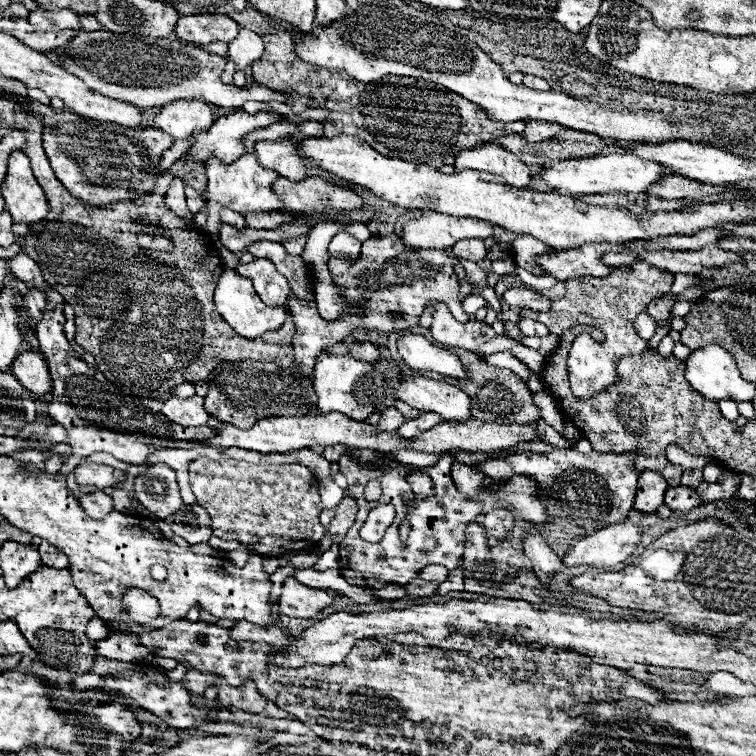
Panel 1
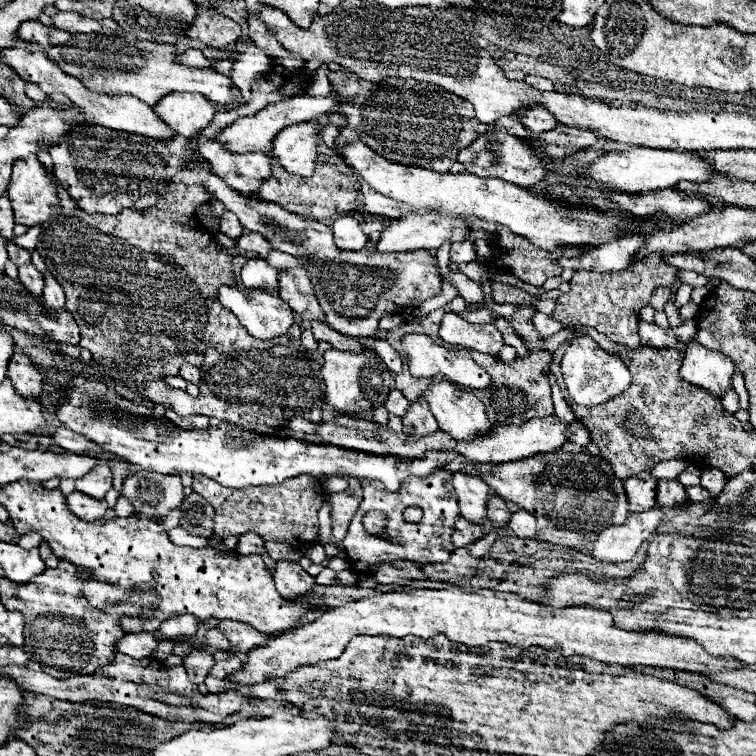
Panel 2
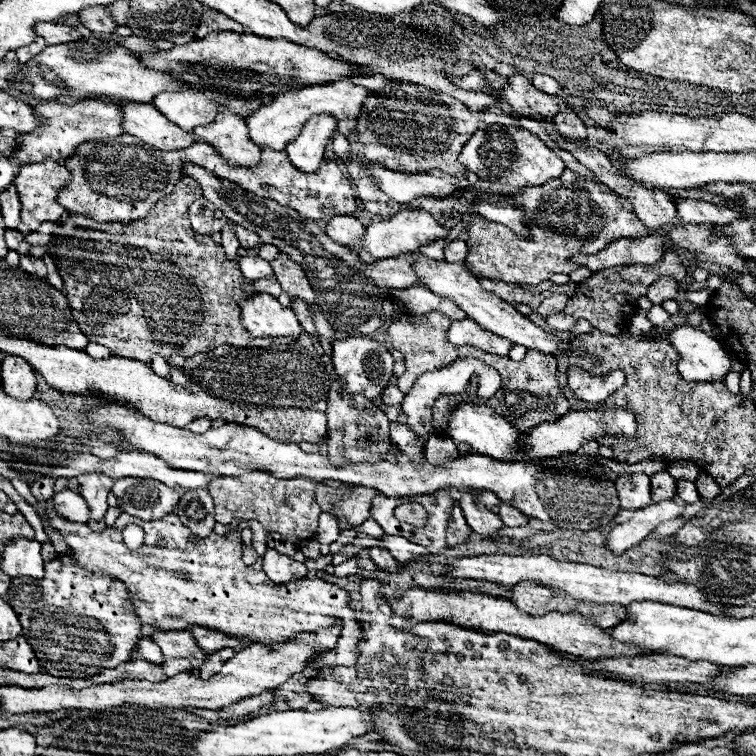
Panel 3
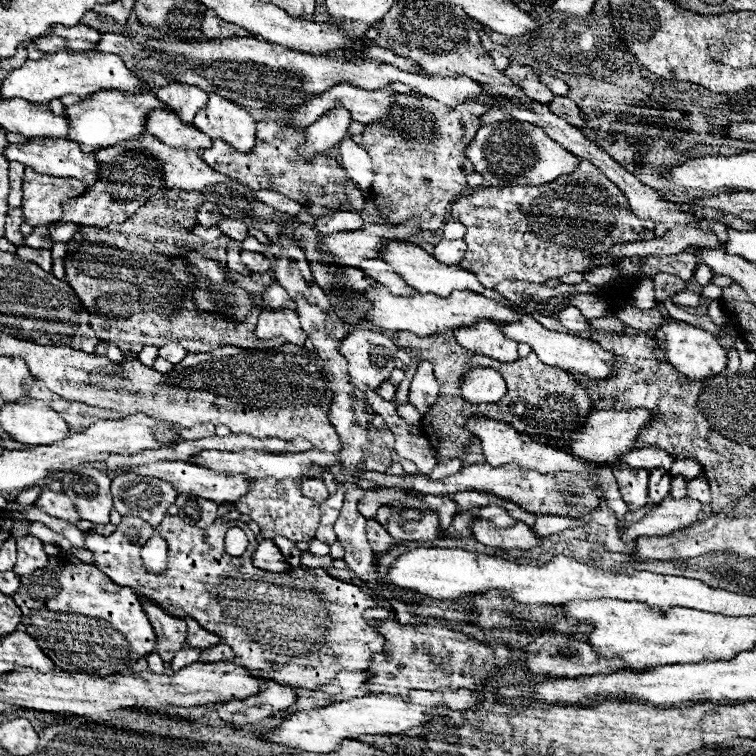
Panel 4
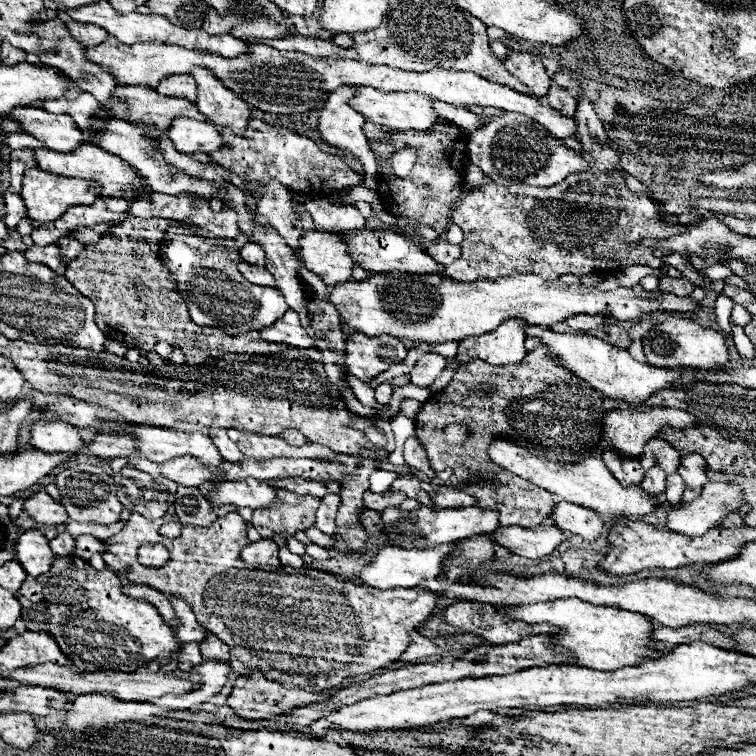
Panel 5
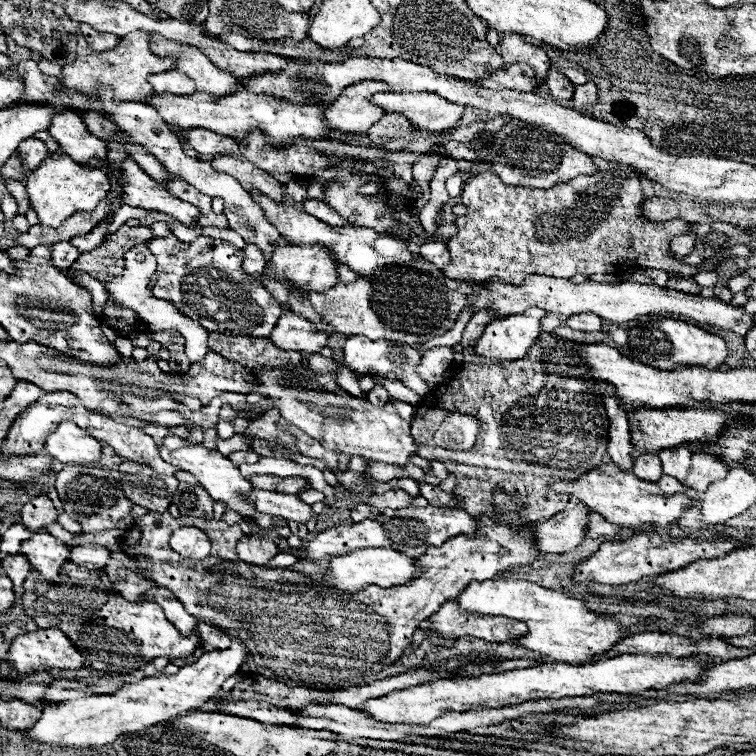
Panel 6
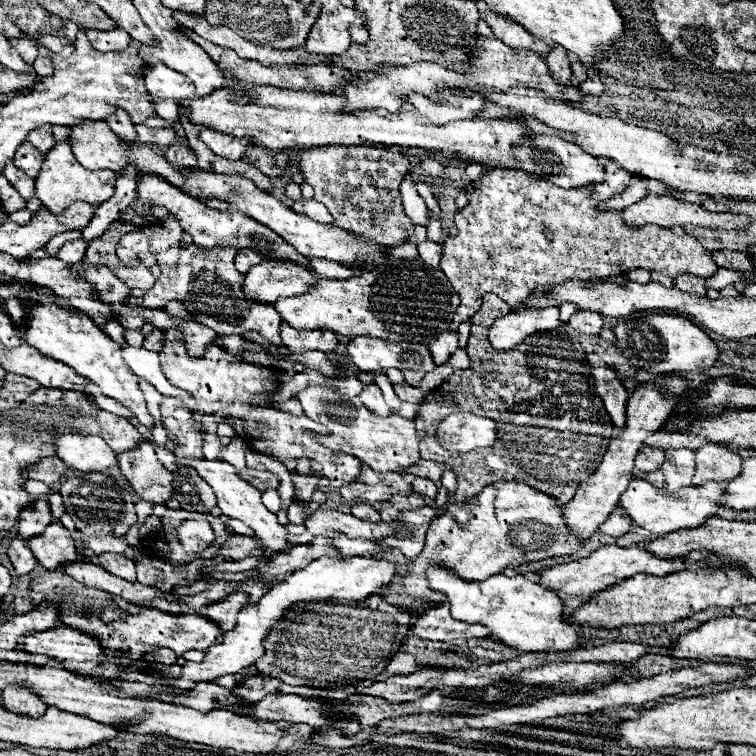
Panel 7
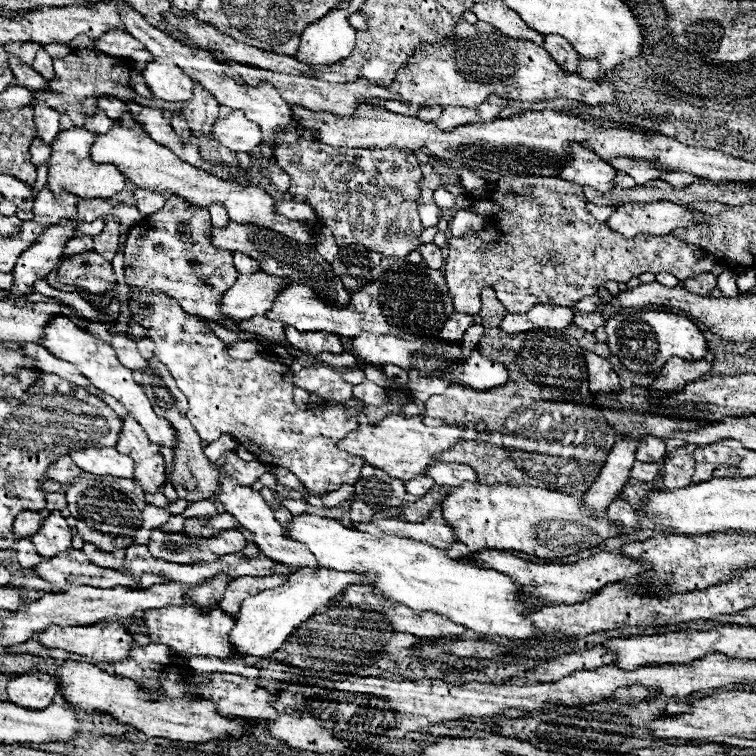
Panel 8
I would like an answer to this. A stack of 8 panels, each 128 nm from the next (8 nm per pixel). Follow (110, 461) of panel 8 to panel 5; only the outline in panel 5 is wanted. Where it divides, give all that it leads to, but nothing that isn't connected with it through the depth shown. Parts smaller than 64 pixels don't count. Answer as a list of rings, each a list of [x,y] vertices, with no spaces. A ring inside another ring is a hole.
[[[62,420],[52,422],[32,422],[30,428],[30,446],[42,452],[74,452],[82,446],[78,430]]]

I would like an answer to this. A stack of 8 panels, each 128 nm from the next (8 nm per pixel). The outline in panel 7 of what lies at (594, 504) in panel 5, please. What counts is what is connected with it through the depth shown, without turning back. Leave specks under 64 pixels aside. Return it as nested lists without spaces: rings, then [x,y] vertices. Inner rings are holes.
[[[634,470],[630,484],[626,488],[626,492],[620,496],[620,508],[624,508],[624,512],[630,516],[630,520],[648,530],[654,532],[658,536],[670,534],[674,530],[688,530],[688,528],[698,528],[702,526],[702,522],[710,516],[736,516],[736,512],[730,510],[722,510],[718,506],[718,498],[722,496],[722,488],[726,486],[726,482],[708,482],[706,486],[686,486],[680,488],[676,492],[668,492],[666,488],[656,488],[650,482],[646,482],[638,470]]]

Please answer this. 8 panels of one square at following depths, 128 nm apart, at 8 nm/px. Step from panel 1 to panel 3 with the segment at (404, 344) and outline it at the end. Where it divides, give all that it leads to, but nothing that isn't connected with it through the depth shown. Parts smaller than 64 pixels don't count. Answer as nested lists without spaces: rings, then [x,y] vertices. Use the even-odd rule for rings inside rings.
[[[458,358],[456,362],[452,362],[448,366],[442,366],[438,370],[420,374],[416,378],[412,390],[406,394],[406,398],[402,402],[402,412],[408,418],[406,426],[414,434],[418,434],[418,436],[432,436],[434,434],[432,406],[434,406],[434,400],[442,394],[442,390],[468,390],[468,394],[476,392],[476,396],[486,400],[486,398],[494,396],[500,390],[500,374],[494,368],[490,368],[484,362],[480,362],[478,358]]]

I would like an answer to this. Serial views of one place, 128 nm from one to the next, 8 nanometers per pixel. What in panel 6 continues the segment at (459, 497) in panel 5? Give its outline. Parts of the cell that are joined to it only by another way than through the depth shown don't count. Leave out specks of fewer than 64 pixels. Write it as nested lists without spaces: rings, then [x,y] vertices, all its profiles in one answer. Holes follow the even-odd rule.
[[[420,484],[420,496],[424,496],[432,506],[456,506],[454,492],[444,492],[432,484]]]

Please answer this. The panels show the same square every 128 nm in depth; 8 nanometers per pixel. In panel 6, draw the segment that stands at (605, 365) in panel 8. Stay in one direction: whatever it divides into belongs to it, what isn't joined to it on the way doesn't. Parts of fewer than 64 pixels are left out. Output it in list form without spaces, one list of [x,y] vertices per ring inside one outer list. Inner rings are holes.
[[[604,394],[604,404],[608,410],[608,420],[610,420],[610,432],[608,432],[608,456],[610,460],[624,472],[630,472],[634,466],[634,460],[638,458],[638,452],[634,450],[630,442],[630,430],[628,430],[628,420],[622,402],[618,398],[612,398]]]

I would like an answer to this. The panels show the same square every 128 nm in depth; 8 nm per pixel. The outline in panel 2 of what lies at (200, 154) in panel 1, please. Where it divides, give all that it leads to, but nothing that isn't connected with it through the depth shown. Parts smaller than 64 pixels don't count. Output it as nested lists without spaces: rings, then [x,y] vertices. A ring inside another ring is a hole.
[[[308,94],[294,96],[294,98],[282,98],[276,104],[268,104],[266,108],[262,108],[254,116],[238,118],[234,124],[222,128],[222,132],[218,136],[214,136],[214,140],[218,140],[222,146],[226,146],[226,150],[236,152],[236,154],[254,152],[254,150],[270,152],[272,150],[272,140],[274,140],[274,136],[280,130],[284,130],[284,128],[288,128],[292,124],[300,124],[300,122],[308,122],[308,120],[314,120],[314,118],[322,118],[330,110],[336,110],[338,106],[340,106],[340,98],[336,94],[330,94],[326,98],[312,98]]]

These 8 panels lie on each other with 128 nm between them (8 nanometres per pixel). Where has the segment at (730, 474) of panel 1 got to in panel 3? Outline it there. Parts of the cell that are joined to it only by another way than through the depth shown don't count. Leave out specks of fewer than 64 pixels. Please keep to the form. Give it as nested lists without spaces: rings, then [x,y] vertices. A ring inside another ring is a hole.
[[[678,482],[678,490],[676,490],[676,496],[686,502],[686,504],[694,504],[700,500],[698,496],[698,490],[694,486],[694,482]]]

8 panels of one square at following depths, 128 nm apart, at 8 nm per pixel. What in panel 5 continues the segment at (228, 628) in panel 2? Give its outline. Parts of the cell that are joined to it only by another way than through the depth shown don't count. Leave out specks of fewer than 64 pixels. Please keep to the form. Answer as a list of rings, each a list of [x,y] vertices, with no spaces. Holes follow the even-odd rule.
[[[170,598],[170,602],[178,616],[178,640],[180,642],[202,642],[208,636],[208,632],[202,626],[198,626],[196,616],[190,610],[190,604],[186,604],[180,598]]]

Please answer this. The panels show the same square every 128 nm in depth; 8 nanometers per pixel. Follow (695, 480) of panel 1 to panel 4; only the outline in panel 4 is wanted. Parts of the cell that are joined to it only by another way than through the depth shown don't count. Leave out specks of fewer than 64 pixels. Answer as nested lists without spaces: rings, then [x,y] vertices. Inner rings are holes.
[[[676,460],[674,466],[670,468],[672,476],[684,476],[686,480],[694,480],[696,476],[702,474],[702,466],[698,466],[698,462],[694,460]]]

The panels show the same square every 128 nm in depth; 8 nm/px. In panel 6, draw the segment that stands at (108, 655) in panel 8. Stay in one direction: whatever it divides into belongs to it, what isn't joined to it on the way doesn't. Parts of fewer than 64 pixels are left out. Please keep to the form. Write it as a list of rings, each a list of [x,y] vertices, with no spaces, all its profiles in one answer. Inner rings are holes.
[[[46,628],[16,636],[6,662],[10,662],[16,672],[40,668],[78,670],[82,668],[84,658],[58,628]]]

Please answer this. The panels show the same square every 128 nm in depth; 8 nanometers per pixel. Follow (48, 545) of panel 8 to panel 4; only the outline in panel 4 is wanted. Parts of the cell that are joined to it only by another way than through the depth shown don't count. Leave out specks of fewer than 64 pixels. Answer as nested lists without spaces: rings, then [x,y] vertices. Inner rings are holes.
[[[22,536],[16,540],[16,544],[18,544],[18,562],[14,566],[14,572],[18,576],[26,576],[46,566],[48,556],[42,550],[44,544],[36,536]]]

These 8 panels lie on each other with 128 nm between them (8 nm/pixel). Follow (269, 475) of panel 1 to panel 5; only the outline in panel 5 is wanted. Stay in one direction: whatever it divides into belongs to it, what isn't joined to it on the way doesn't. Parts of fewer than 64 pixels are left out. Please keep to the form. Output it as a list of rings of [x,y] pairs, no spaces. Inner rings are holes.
[[[272,486],[276,500],[268,508],[258,508],[252,514],[252,526],[262,538],[272,538],[274,534],[282,538],[292,538],[296,532],[306,532],[314,526],[314,514],[320,500],[314,496],[298,496],[286,488]]]

